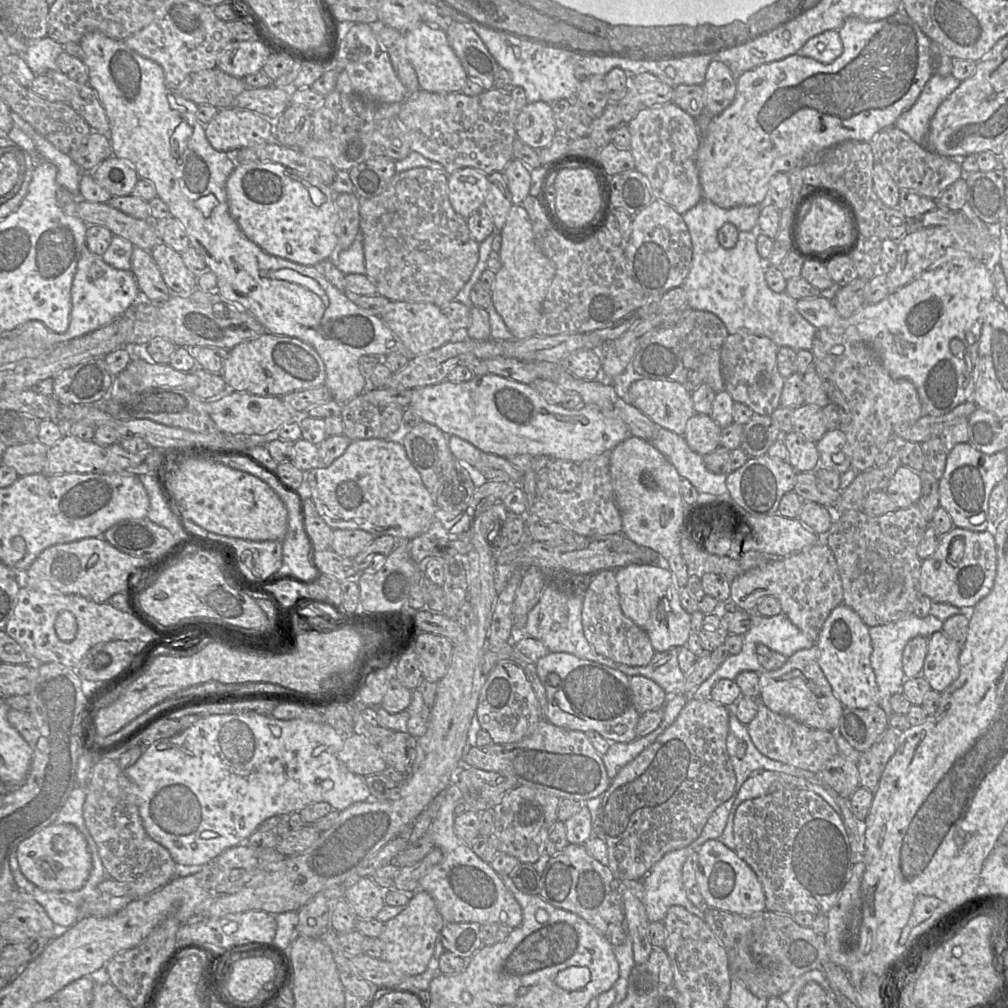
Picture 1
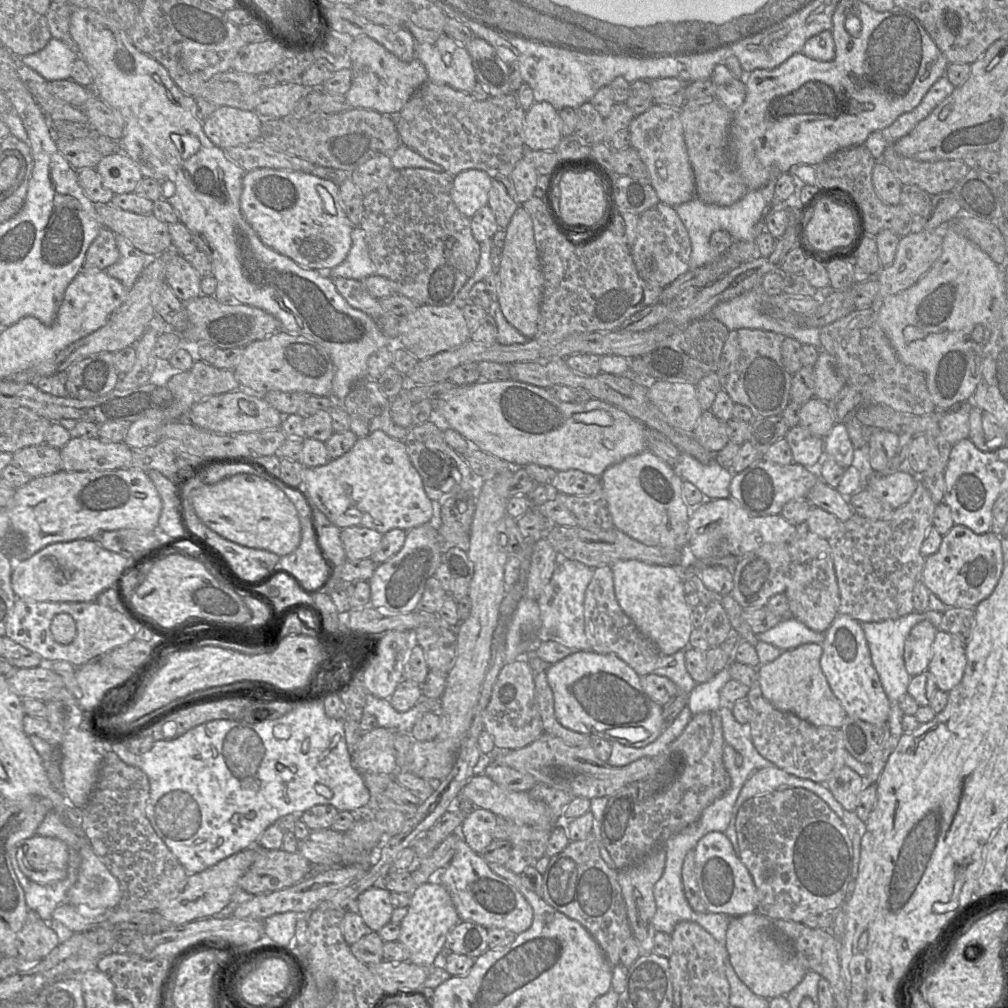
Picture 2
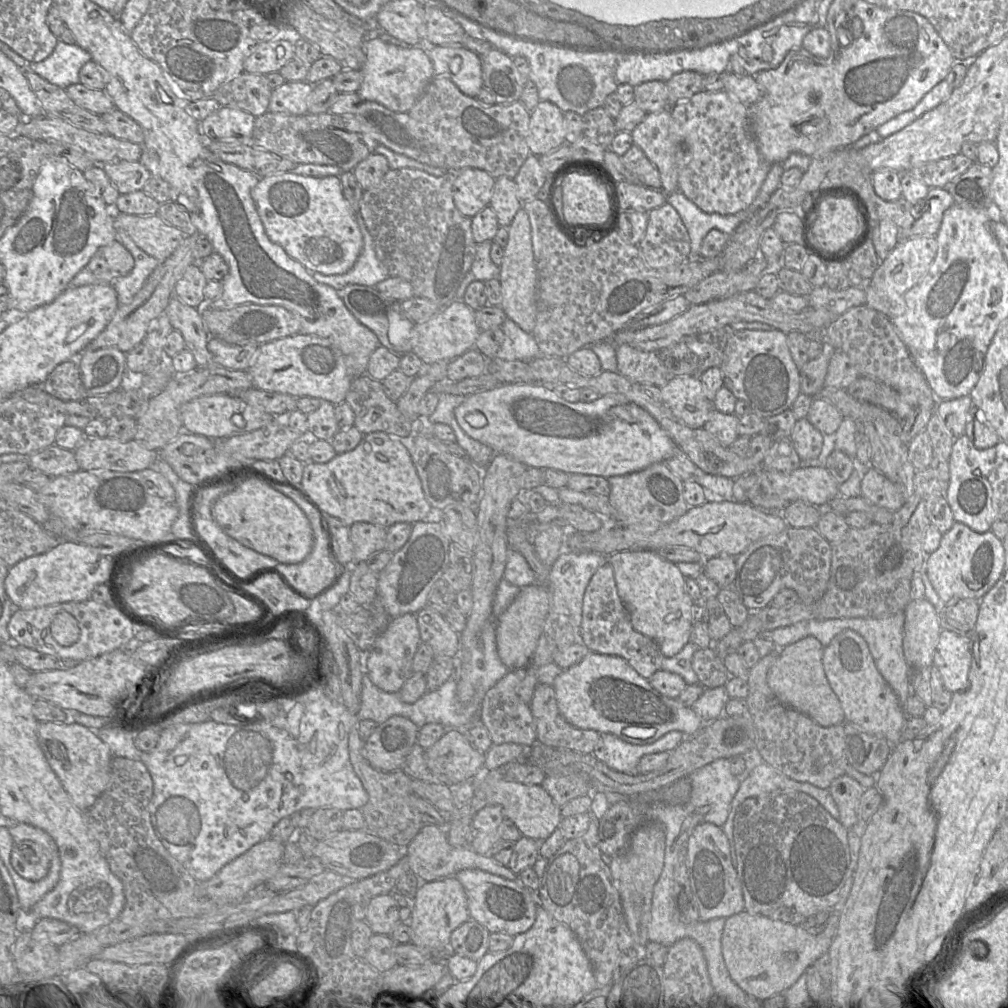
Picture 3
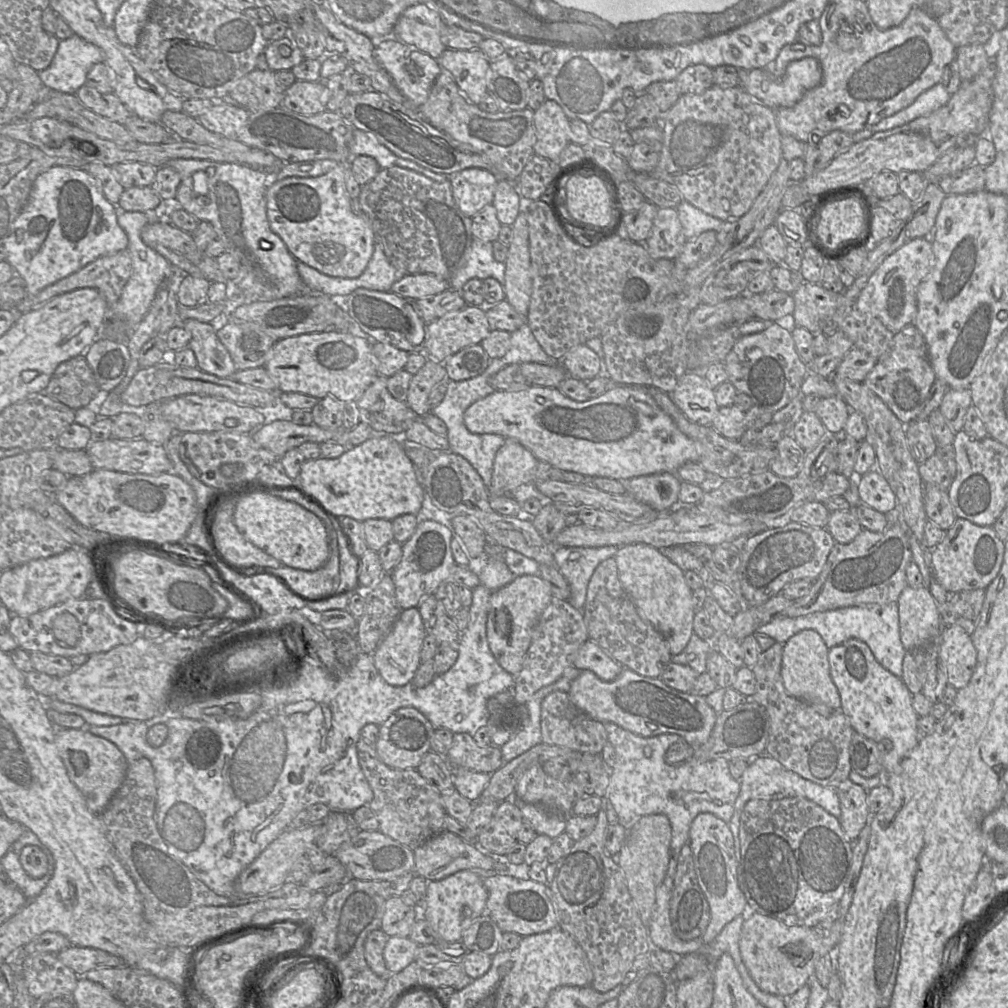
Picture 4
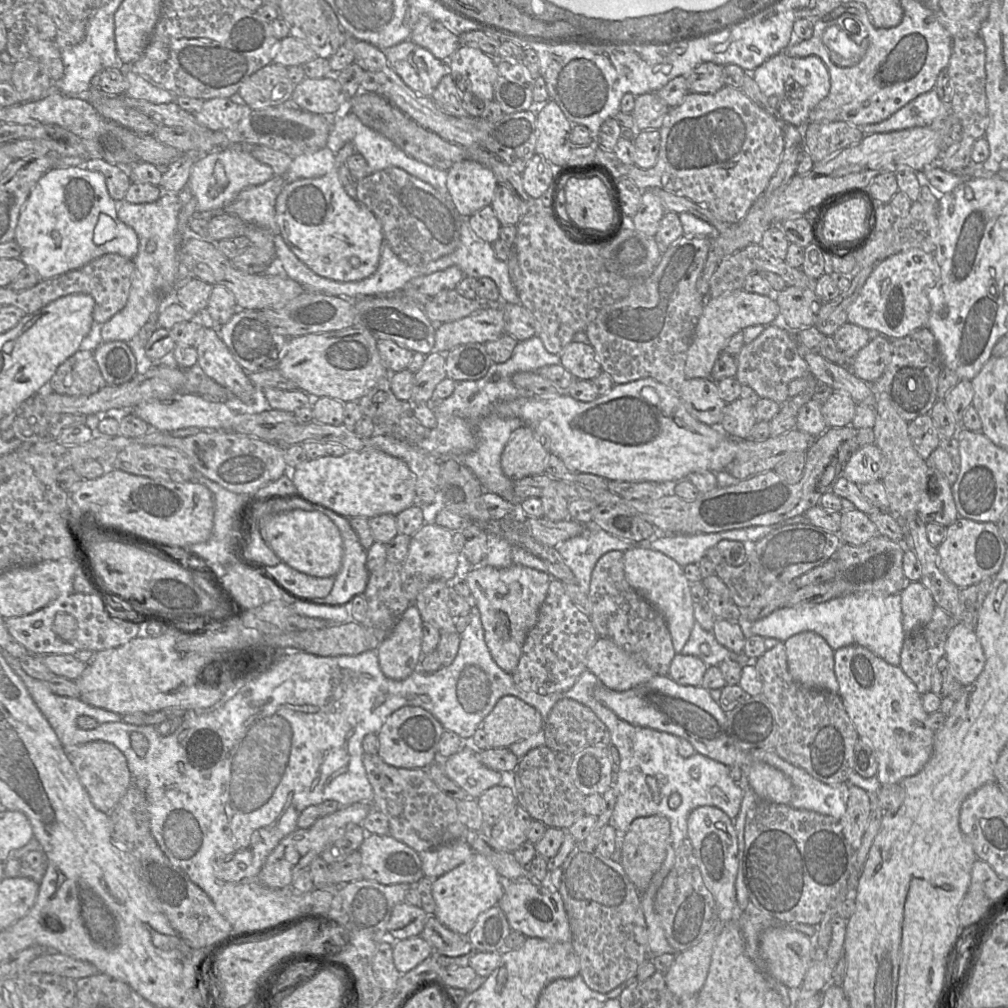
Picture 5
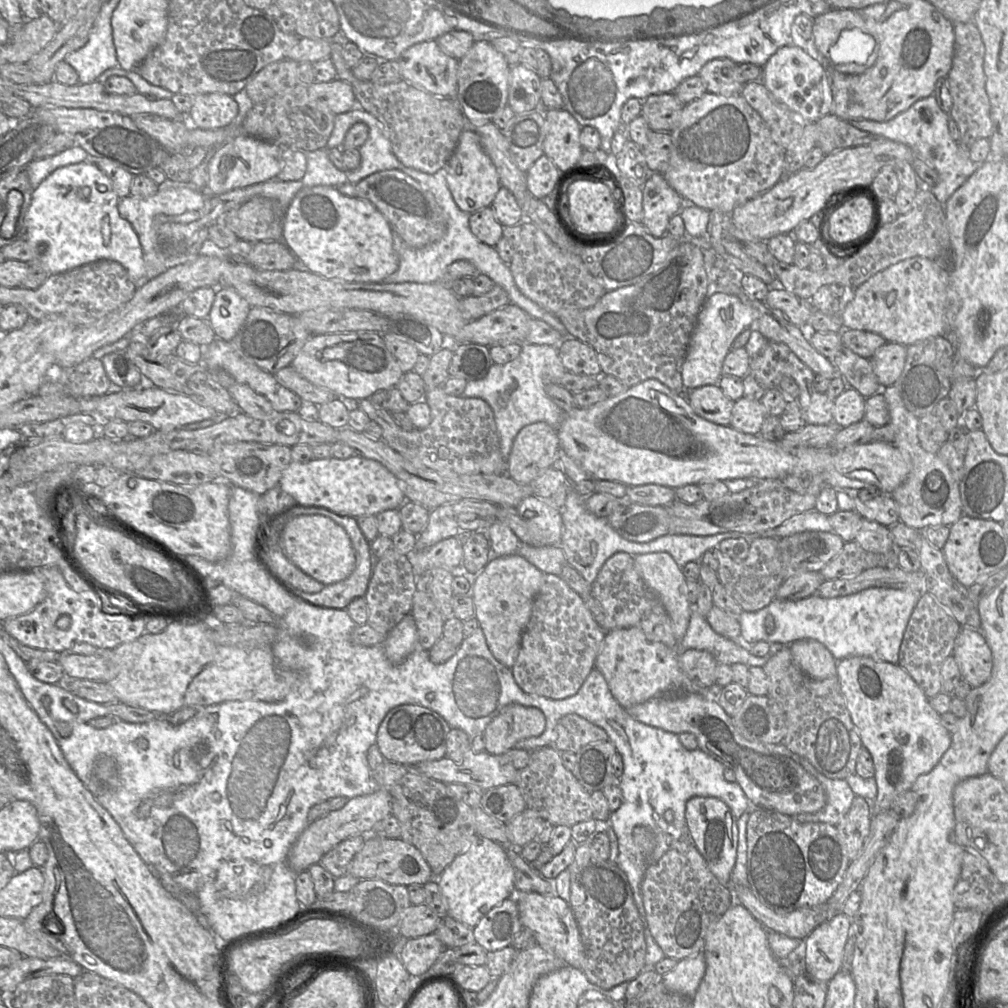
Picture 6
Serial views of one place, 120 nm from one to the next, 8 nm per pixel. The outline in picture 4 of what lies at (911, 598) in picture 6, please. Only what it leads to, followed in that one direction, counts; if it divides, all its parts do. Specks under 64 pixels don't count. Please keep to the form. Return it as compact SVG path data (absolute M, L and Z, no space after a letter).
M897 602L846 607L794 618L779 616L771 622L759 626L755 634L769 636L776 642L785 644L792 636L806 629L817 631L829 650L849 639L857 639L866 643L878 663L902 679L906 650L900 639Z

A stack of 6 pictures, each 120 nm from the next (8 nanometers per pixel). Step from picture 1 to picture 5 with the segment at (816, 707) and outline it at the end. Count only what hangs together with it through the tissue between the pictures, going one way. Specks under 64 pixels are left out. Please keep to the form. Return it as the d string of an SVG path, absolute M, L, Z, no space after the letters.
M804 631L784 642L791 677L807 688L839 693L834 650L819 634Z

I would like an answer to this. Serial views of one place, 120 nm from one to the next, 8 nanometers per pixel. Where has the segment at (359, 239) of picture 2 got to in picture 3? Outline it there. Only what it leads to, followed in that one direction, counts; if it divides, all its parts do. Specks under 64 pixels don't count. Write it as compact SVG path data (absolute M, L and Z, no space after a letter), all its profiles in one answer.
M356 212L355 217L363 236L363 248L354 266L348 272L337 275L310 272L317 282L331 286L336 291L350 284L375 286L390 276L385 265L376 256L374 240L361 213Z

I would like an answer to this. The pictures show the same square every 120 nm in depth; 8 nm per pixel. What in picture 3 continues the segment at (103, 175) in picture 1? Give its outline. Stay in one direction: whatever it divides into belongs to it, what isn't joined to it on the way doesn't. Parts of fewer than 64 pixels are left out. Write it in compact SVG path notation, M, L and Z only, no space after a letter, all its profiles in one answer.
M115 161L96 165L101 165L103 167L105 173L107 174L107 176L109 177L109 179L114 184L120 194L128 194L142 190L145 183L152 177L148 169L143 166L139 161Z

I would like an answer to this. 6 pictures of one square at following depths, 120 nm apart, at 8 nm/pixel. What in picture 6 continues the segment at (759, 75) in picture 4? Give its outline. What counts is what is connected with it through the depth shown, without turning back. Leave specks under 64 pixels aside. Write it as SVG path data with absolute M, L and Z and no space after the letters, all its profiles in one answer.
M786 45L778 49L763 66L762 83L776 100L784 103L806 124L831 114L833 95L830 78L823 65L803 48Z

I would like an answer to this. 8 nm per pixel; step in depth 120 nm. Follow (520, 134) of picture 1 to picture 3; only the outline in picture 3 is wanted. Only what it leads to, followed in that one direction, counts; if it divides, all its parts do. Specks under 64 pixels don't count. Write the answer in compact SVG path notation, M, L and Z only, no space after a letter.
M539 101L530 113L528 146L530 153L542 156L566 142L564 113L549 101Z

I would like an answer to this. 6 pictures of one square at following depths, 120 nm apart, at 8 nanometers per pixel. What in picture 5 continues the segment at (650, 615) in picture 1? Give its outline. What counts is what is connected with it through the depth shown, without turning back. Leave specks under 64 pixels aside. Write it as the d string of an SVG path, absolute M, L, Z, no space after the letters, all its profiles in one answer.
M633 547L625 551L623 562L626 580L662 615L670 632L674 651L679 654L688 641L696 621L691 584L685 577L683 567L659 551L641 547Z

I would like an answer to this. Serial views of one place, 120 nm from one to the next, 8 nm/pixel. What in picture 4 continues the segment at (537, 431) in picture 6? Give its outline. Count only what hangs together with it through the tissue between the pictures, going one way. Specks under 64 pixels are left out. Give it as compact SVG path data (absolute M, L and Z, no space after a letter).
M506 438L498 449L493 465L490 497L511 495L522 484L534 483L538 459L515 439Z

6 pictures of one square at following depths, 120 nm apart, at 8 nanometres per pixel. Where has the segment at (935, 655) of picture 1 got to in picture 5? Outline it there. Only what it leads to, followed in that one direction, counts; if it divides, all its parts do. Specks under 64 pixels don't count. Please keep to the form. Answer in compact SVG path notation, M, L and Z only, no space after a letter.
M956 623L945 644L945 656L955 680L965 687L983 671L985 655L975 634L975 627Z

